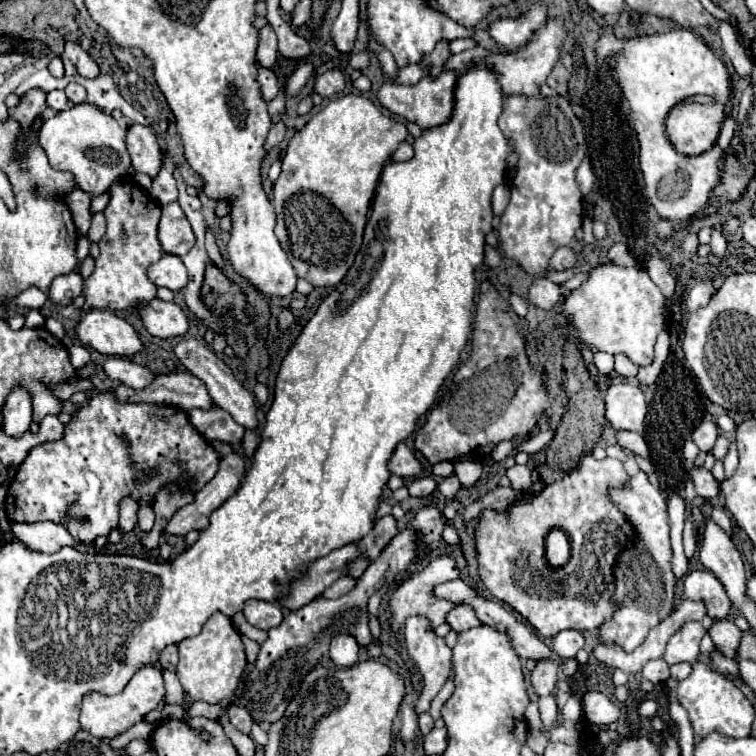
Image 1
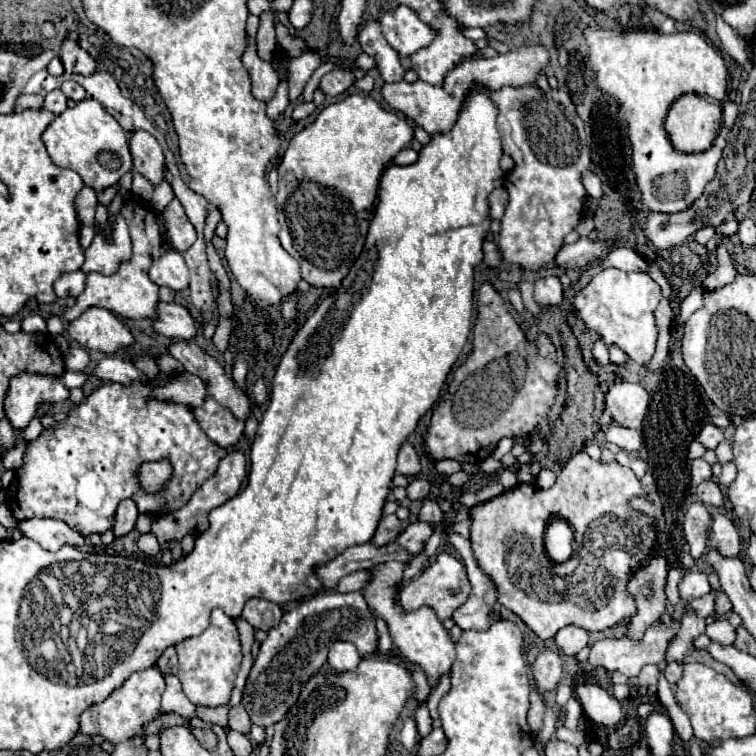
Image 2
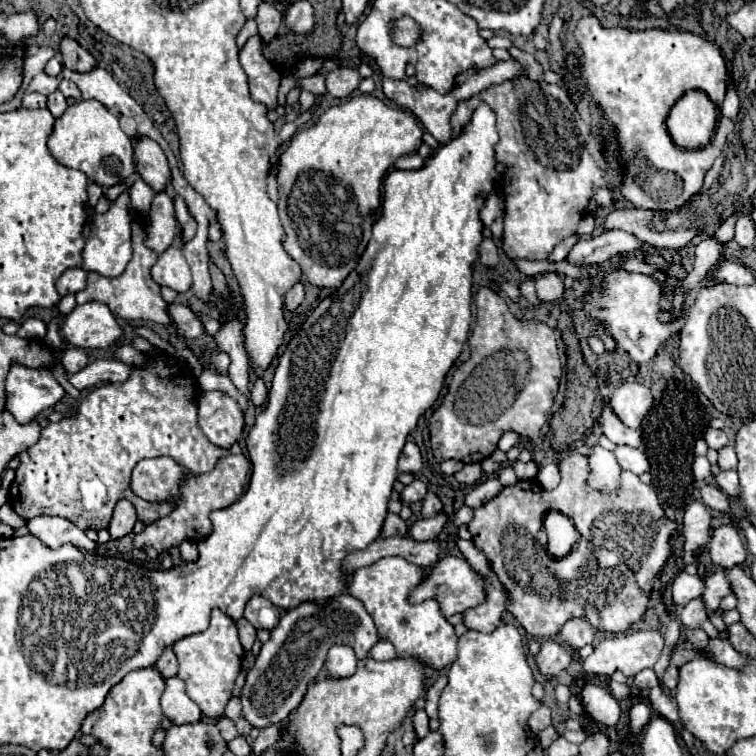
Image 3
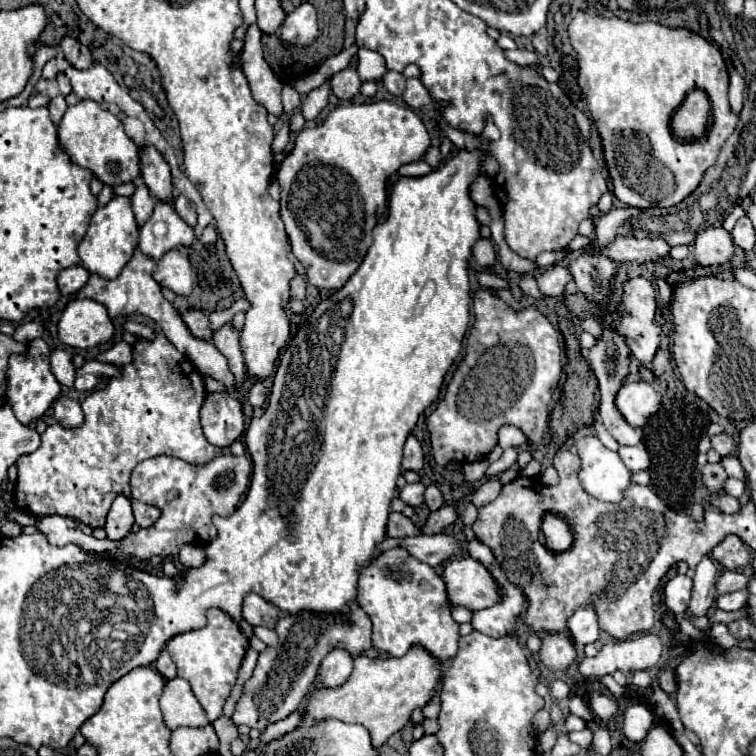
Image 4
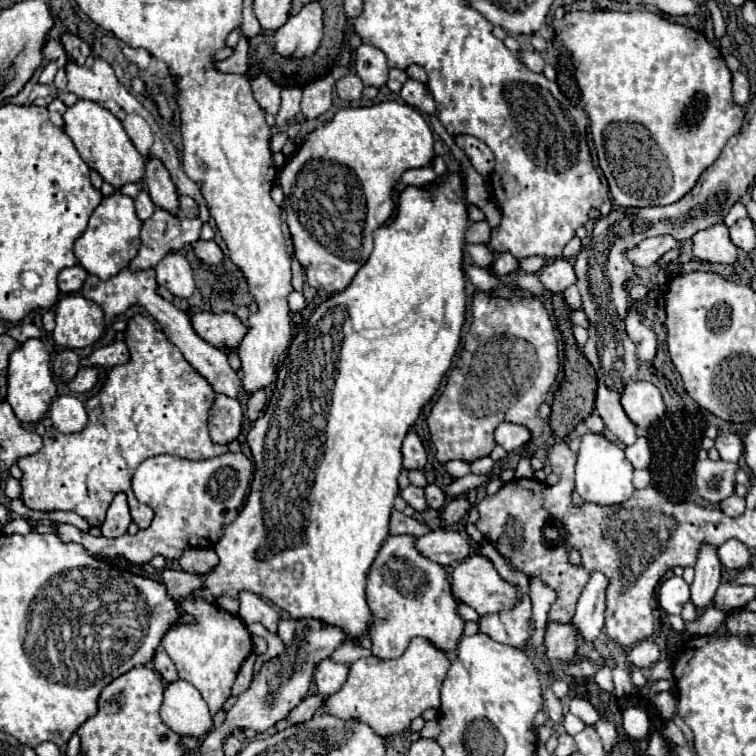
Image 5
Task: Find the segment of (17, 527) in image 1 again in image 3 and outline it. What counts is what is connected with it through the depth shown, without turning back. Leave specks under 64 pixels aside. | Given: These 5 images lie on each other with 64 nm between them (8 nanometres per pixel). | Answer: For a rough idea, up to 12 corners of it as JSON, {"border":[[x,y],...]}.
{"border":[[36,516],[26,526],[50,548],[98,548],[76,524],[60,516]]}

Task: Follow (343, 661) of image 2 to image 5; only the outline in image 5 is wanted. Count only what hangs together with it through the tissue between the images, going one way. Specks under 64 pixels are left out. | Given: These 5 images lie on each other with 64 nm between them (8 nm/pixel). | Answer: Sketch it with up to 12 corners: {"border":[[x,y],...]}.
{"border":[[322,660],[314,670],[320,696],[338,692],[348,678],[348,664]]}

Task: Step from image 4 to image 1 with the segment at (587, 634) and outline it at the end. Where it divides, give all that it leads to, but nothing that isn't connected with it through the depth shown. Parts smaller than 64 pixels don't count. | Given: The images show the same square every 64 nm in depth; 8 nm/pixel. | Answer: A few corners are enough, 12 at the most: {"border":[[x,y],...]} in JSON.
{"border":[[562,630],[554,636],[554,652],[574,658],[584,646],[578,630]]}

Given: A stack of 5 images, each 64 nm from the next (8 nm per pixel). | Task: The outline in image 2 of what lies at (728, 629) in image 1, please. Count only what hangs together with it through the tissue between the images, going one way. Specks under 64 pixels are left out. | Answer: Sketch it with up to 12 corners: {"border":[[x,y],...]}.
{"border":[[726,618],[708,624],[706,634],[720,644],[734,642],[734,628]]}

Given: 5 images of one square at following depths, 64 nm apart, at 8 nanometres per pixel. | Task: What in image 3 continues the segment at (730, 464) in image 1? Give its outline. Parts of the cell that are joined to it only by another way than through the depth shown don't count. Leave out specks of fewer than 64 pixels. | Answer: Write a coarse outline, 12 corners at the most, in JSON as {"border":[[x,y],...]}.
{"border":[[722,472],[716,478],[726,496],[740,496],[736,472]]}

